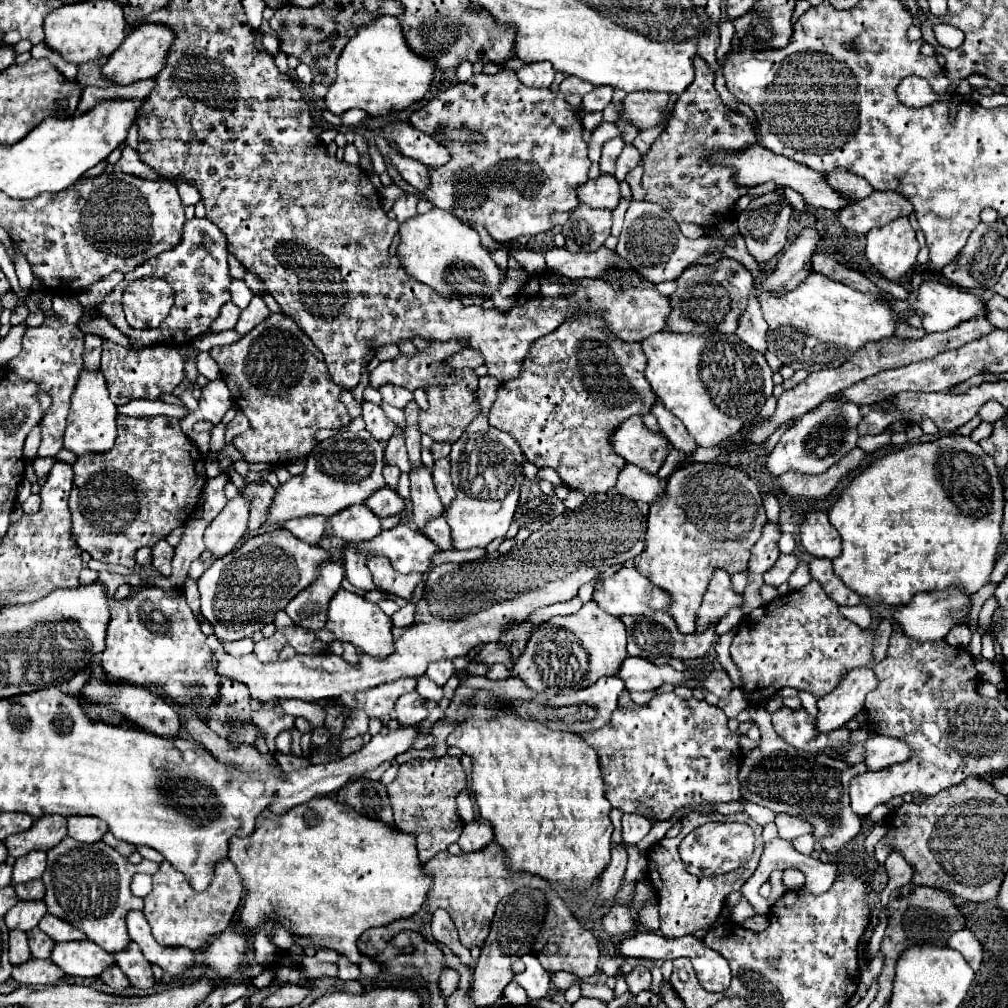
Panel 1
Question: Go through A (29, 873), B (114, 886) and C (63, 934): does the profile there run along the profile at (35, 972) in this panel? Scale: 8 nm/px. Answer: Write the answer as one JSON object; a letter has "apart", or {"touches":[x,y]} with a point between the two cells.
{"A":"apart","B":"apart","C":"apart"}

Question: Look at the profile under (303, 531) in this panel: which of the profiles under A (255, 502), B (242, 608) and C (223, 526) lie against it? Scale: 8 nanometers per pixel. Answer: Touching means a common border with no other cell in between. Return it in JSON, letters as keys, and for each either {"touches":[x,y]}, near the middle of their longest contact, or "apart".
{"A":"apart","B":{"touches":[299,538]},"C":"apart"}

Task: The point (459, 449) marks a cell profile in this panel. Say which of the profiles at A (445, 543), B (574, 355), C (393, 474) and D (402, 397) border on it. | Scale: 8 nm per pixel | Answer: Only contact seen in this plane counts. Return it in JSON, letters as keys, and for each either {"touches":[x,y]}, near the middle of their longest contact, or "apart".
{"A":{"touches":[450,530]},"B":{"touches":[510,434]},"C":"apart","D":"apart"}

